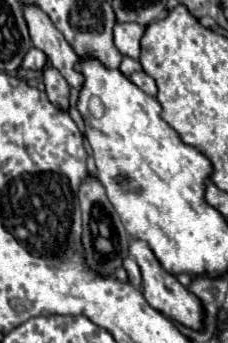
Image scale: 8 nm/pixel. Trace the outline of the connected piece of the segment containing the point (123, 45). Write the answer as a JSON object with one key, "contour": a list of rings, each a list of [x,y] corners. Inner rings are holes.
{"contour":[[[136,22],[116,24],[114,44],[116,44],[118,52],[124,56],[130,56],[130,58],[138,58],[140,56],[140,40],[144,36],[144,30],[146,30],[146,26],[136,24]]]}

